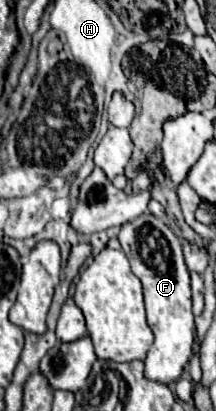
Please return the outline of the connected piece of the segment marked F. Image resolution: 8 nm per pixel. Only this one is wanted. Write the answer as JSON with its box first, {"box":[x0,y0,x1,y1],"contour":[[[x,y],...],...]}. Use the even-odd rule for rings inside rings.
{"box":[119,212,195,386],"contour":[[[145,212],[137,220],[121,226],[119,242],[131,262],[131,272],[143,284],[147,324],[155,334],[155,342],[145,358],[145,378],[165,386],[177,382],[185,364],[193,356],[195,322],[191,312],[191,284],[189,270],[183,260],[183,250],[177,236],[165,226],[163,220]]]}

